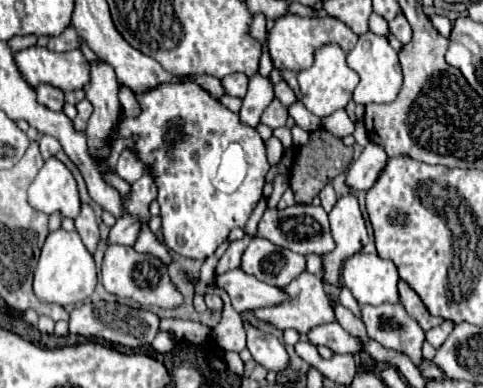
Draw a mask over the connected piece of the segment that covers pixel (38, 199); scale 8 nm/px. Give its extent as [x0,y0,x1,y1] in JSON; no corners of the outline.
[29,156,81,218]

